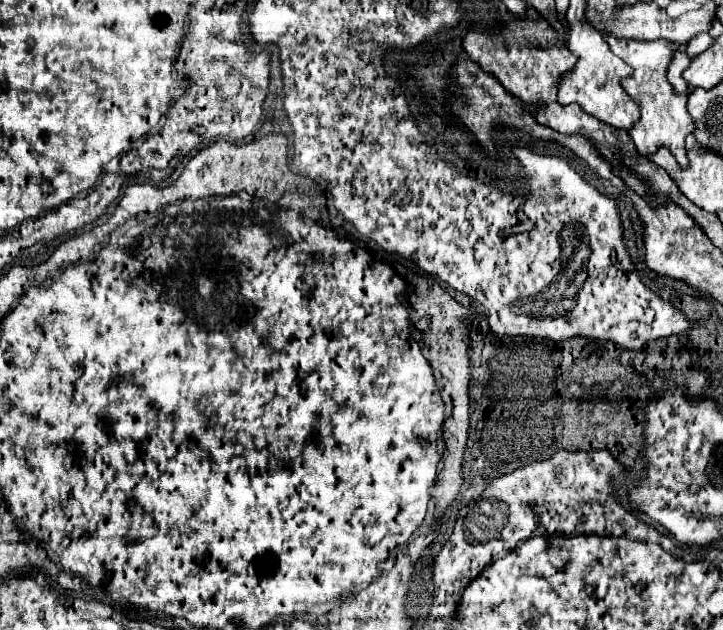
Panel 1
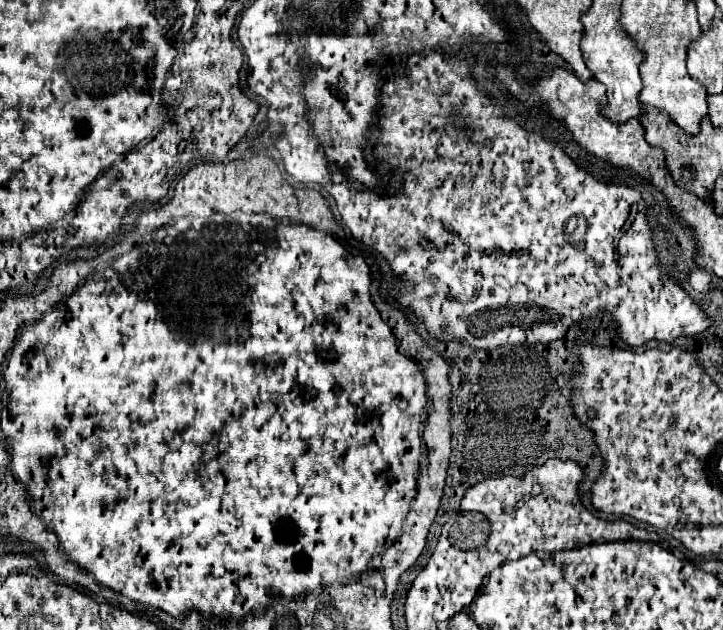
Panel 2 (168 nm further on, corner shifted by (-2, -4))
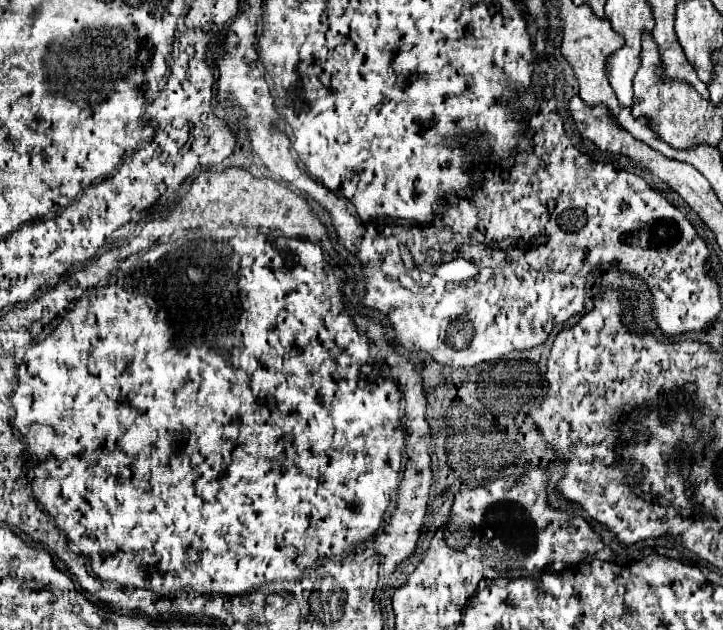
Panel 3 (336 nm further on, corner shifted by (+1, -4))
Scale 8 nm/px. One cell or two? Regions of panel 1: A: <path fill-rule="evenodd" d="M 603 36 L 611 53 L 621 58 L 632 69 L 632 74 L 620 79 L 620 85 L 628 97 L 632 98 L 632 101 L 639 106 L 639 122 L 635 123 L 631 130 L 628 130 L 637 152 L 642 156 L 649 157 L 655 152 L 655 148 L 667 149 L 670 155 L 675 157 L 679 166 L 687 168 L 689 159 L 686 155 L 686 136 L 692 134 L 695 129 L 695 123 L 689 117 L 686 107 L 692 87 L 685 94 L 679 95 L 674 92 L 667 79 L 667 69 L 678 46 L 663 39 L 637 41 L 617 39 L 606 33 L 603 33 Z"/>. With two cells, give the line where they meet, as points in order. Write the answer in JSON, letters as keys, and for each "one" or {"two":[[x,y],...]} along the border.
{"A":"one"}

